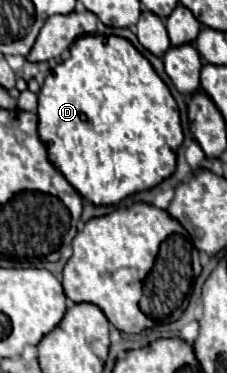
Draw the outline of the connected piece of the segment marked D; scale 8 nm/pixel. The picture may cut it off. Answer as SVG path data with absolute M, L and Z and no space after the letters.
M97 35L97 37L89 37L85 41L81 41L81 37L77 37L73 41L73 45L69 47L69 57L63 63L57 63L53 67L53 71L47 75L47 79L41 85L39 91L39 135L41 141L47 141L49 147L49 159L55 163L55 167L65 175L65 179L91 203L95 205L115 205L121 199L125 199L131 193L143 191L143 189L151 189L155 185L159 185L163 179L167 179L173 171L175 171L175 159L177 159L177 147L183 141L183 131L181 131L181 121L179 121L179 109L177 103L169 91L169 87L163 83L163 79L155 73L153 65L147 61L147 57L143 53L139 53L131 41L117 37L117 35Z

